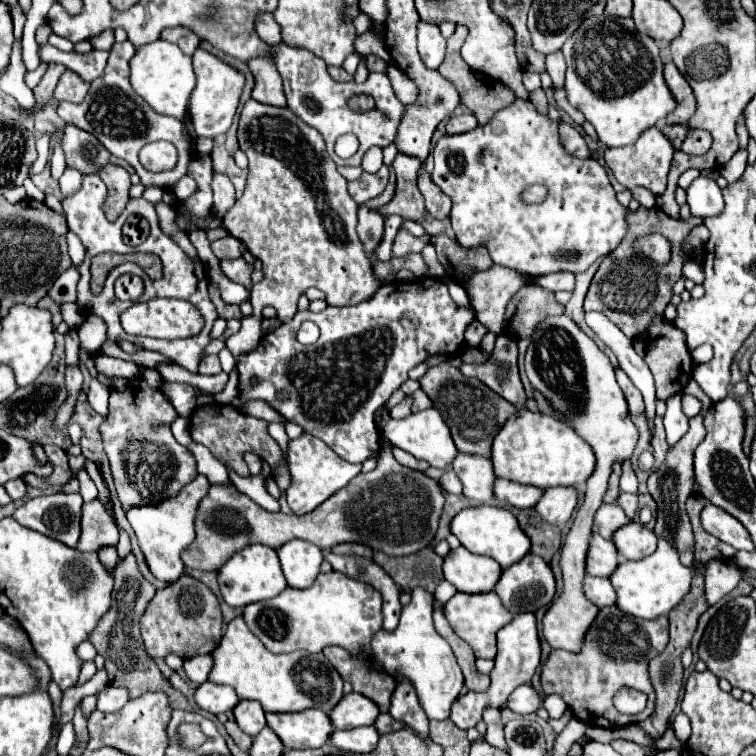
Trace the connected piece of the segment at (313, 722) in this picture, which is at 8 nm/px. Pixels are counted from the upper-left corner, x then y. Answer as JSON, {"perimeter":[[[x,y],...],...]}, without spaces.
{"perimeter":[[[319,708],[293,714],[267,714],[267,726],[283,740],[287,750],[321,748],[335,730],[331,718]]]}

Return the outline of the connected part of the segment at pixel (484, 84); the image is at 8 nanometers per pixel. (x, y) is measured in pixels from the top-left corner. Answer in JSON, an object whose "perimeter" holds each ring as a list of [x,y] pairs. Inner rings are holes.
{"perimeter":[[[465,26],[456,27],[454,34],[447,40],[447,56],[445,56],[443,64],[441,64],[437,70],[439,70],[439,74],[441,74],[445,80],[449,80],[449,82],[457,88],[457,92],[459,92],[459,96],[461,96],[461,104],[467,106],[467,108],[477,116],[479,124],[483,126],[483,124],[487,124],[487,122],[491,120],[491,116],[493,116],[497,110],[505,108],[507,104],[513,104],[513,102],[515,102],[515,94],[513,94],[507,86],[503,86],[501,82],[495,82],[495,80],[491,80],[489,76],[481,76],[481,72],[471,70],[471,68],[461,60],[459,50],[461,50],[465,38],[467,38],[467,32],[469,32],[469,30],[467,30]],[[479,78],[481,78],[481,88],[479,88]]]}

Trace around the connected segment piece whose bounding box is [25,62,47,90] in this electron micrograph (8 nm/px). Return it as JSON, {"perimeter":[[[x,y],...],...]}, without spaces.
{"perimeter":[[[43,62],[43,64],[41,64],[37,70],[33,70],[33,72],[27,72],[27,74],[25,74],[25,84],[27,84],[27,86],[33,90],[33,88],[39,84],[39,80],[43,78],[45,70],[47,70],[47,64]]]}

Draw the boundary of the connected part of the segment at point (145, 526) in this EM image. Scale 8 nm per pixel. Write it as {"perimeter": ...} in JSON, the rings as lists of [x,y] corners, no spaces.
{"perimeter":[[[197,474],[197,478],[187,484],[187,488],[183,486],[177,496],[173,498],[167,498],[159,504],[147,504],[147,506],[137,506],[137,508],[129,508],[125,514],[127,514],[127,520],[131,524],[131,528],[135,530],[137,534],[137,540],[139,540],[139,546],[147,558],[147,564],[153,572],[155,578],[163,580],[163,582],[175,582],[185,566],[181,562],[181,552],[193,542],[195,538],[195,514],[197,514],[197,508],[199,508],[199,502],[203,500],[203,496],[207,494],[211,482],[207,480],[207,476],[203,474]]]}

